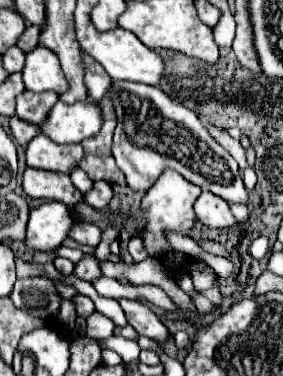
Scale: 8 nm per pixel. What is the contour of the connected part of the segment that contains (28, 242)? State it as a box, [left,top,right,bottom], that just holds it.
[23,201,75,253]

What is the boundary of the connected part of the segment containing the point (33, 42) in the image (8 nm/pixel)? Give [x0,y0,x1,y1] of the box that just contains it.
[17,27,41,51]

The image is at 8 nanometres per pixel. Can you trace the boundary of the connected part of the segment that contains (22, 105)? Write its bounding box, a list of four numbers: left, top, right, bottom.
[17,91,59,125]

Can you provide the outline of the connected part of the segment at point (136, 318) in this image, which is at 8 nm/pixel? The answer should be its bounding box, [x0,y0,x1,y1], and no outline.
[119,299,169,343]

